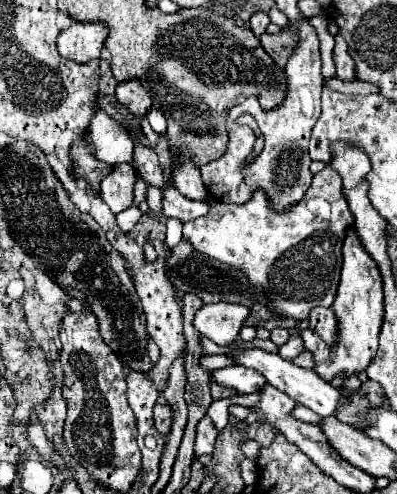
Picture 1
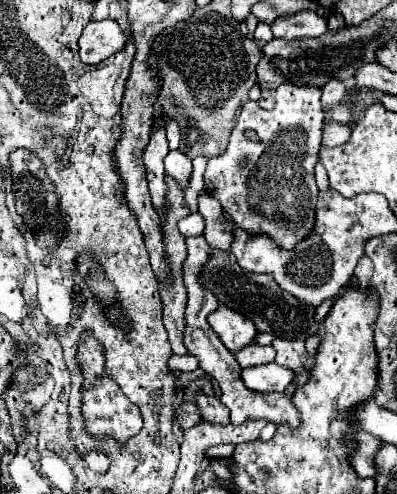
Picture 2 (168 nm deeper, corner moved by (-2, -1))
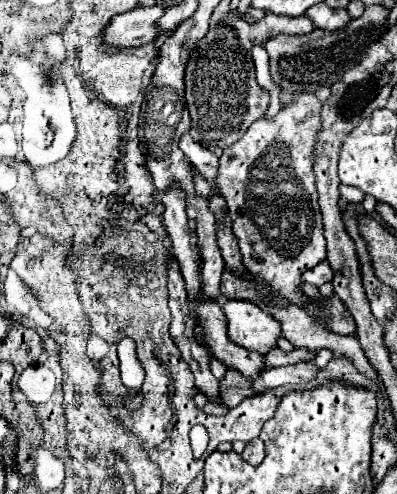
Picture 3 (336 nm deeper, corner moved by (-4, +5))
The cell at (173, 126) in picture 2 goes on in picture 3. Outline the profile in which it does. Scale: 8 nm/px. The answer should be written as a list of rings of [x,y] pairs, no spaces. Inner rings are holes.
[[[186,132],[182,138],[180,138],[180,150],[188,156],[188,160],[198,168],[198,172],[210,182],[214,194],[218,194],[218,188],[214,184],[214,176],[216,176],[216,164],[218,164],[218,156],[206,148],[202,148],[198,142],[194,142],[190,138],[190,134]]]

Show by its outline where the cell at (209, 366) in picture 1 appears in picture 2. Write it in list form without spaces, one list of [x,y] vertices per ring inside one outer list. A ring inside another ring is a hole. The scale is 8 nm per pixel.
[[[250,344],[242,350],[238,350],[236,354],[236,360],[242,368],[246,366],[260,366],[260,364],[266,364],[266,362],[272,362],[274,356],[276,356],[276,350],[272,346],[260,346],[260,344]]]

